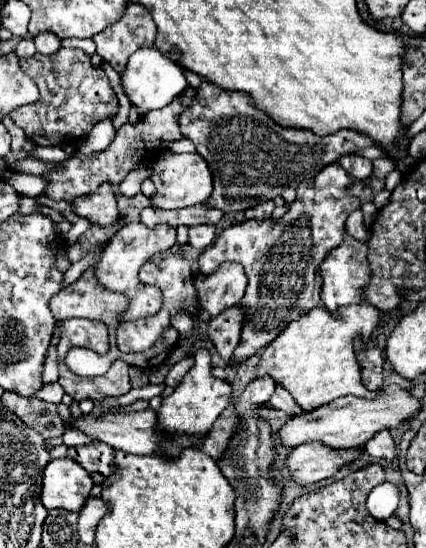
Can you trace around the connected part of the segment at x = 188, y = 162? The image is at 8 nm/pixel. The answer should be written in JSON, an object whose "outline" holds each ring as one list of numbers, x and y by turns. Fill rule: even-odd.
{"outline":[[163,154,157,158,153,166,155,192,149,198,151,208,171,210,171,208,187,208,193,204,201,204,209,200,209,194,213,190,213,180,209,174,209,168,205,166,205,160,199,154]]}

